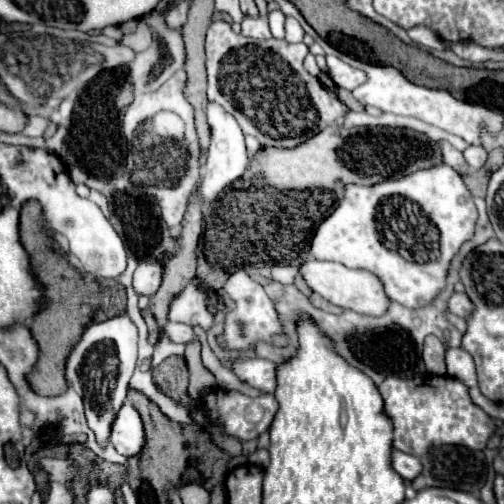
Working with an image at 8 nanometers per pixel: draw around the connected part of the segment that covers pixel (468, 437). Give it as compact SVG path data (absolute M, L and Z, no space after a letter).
M388 376L380 386L384 400L384 414L392 420L392 446L400 452L422 458L430 446L454 444L470 450L484 450L488 438L494 434L494 422L486 412L472 404L466 386L448 376L418 376L404 380Z

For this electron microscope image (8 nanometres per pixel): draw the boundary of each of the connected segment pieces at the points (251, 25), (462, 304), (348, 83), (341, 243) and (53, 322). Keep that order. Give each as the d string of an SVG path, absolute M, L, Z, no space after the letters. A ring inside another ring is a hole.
M246 16L246 20L244 20L244 34L252 36L252 38L258 38L258 40L268 40L272 36L270 28L268 28L268 18L260 16L258 20L254 20L254 18Z
M454 292L448 300L448 306L450 306L450 312L456 314L456 316L462 316L462 318L468 318L468 314L474 310L472 302L468 300L466 294L460 294L460 292Z
M326 56L326 66L328 66L328 76L334 80L334 84L338 88L354 90L356 86L366 82L366 74L362 70L348 66L346 62L342 62L336 56Z
M438 164L412 172L410 176L384 180L382 184L374 186L348 184L344 188L344 198L336 204L336 210L316 228L316 236L312 238L310 244L310 254L316 260L332 260L348 268L374 272L374 276L382 280L384 292L390 300L400 302L408 308L418 308L430 304L434 296L444 288L448 264L458 252L458 248L472 238L476 218L478 212L472 202L472 194L464 186L460 174L448 164ZM388 208L390 218L388 216L380 218L378 214L380 212L386 214Z
M36 200L24 202L20 212L20 240L26 254L30 256L30 270L36 282L44 290L40 308L32 318L32 336L38 344L38 364L26 376L26 380L36 394L58 396L66 390L66 378L64 378L66 356L82 336L84 328L92 322L92 316L100 306L100 298L104 296L104 292L96 282L84 280L82 274L74 270L64 256L52 252L52 240L42 232L40 216L42 216L42 206Z

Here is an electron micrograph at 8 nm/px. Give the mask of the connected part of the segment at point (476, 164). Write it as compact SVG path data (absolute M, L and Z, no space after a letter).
M468 146L464 150L464 158L470 168L482 168L486 162L486 156L488 156L488 152L482 146Z

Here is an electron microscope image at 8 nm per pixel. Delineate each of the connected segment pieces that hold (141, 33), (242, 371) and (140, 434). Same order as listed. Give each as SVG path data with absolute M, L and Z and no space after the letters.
M142 22L138 24L138 28L136 28L132 34L124 34L122 40L120 40L122 46L132 48L134 52L142 52L142 50L146 50L146 48L150 46L150 42L152 42L150 30L148 30L146 24L142 24Z
M262 358L236 360L234 364L234 374L252 388L258 388L262 392L276 390L276 372L278 372L278 364Z
M128 400L122 404L118 416L114 418L114 424L110 428L110 444L126 458L138 454L144 446L144 428L140 414Z

